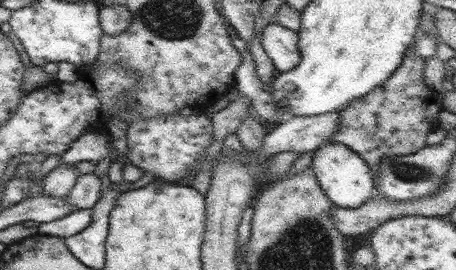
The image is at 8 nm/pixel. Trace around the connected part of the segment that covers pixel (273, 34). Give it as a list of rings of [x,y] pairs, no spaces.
[[[273,20],[263,30],[261,44],[272,60],[276,73],[294,70],[300,64],[298,32],[288,29]]]

